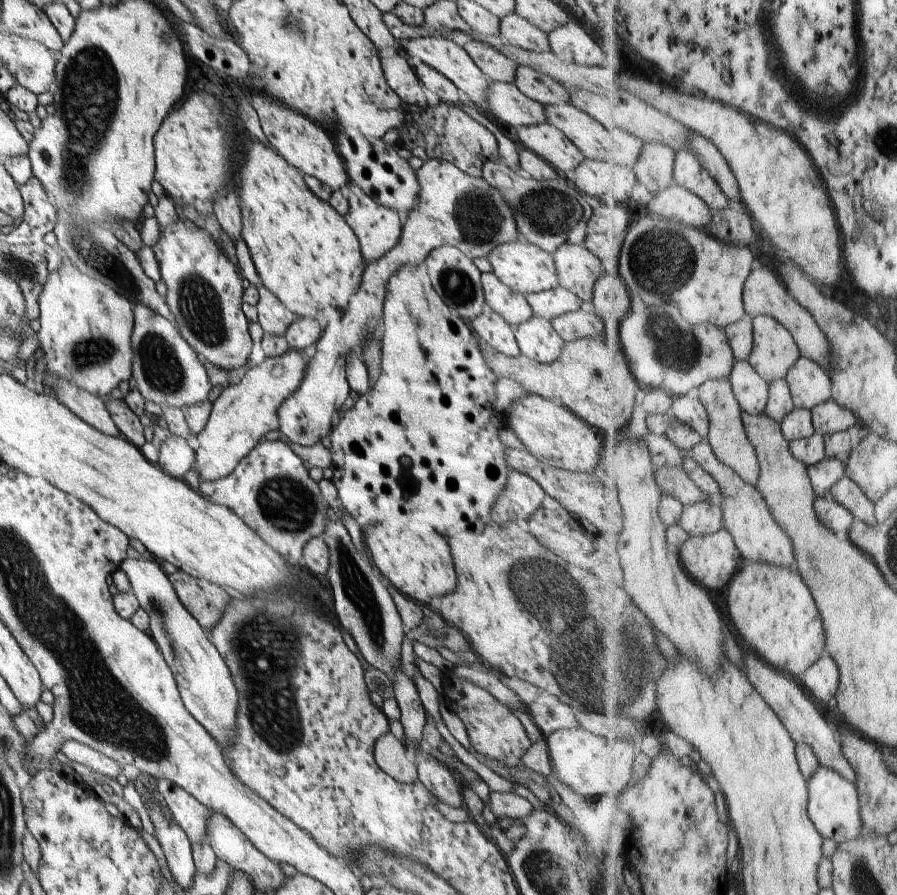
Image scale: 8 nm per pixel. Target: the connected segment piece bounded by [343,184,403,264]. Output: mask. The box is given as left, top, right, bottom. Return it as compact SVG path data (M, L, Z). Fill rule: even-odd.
M349 184L345 189L345 193L349 207L348 214L343 216L344 220L355 232L366 263L374 262L382 258L389 250L392 250L401 239L403 224L400 215L395 210L372 200L360 187L354 184Z

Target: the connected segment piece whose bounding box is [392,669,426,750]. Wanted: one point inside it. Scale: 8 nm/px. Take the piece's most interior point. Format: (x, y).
(413, 719)

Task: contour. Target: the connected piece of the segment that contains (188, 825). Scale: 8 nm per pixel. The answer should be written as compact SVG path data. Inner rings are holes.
M166 779L157 780L155 793L172 812L171 815L186 832L191 843L206 841L206 823L212 815L208 807Z

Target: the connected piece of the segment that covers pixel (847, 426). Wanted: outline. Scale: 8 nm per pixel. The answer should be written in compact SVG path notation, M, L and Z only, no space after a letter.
M835 398L813 408L818 433L833 435L842 431L855 430L860 416L852 409L840 404Z

